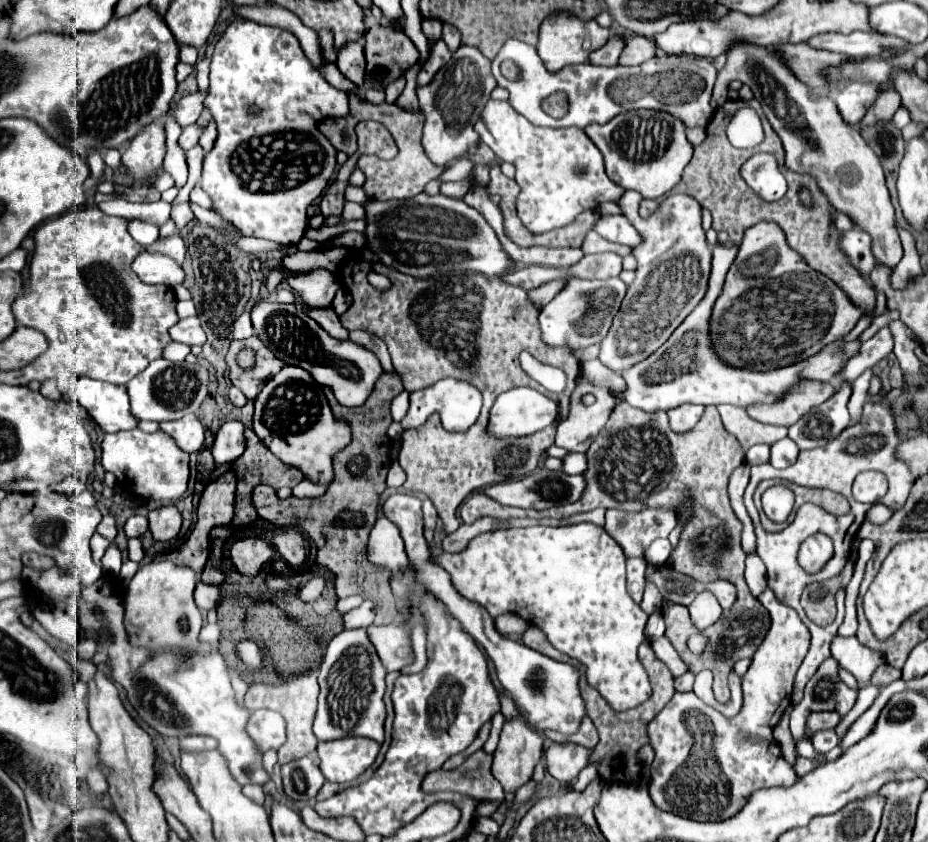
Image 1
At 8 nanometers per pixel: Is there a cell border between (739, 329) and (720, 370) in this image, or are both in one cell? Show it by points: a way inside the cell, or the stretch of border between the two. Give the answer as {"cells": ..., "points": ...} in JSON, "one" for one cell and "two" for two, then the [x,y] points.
{"cells":"two","points":[[721,295],[714,305],[712,316],[709,320],[711,340],[716,353],[719,353],[719,356],[724,358],[726,363],[733,366],[764,371]]}

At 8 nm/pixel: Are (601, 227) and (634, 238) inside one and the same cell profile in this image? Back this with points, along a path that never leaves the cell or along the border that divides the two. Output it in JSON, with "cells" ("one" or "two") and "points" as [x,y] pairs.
{"cells":"one","points":[[620,219]]}

